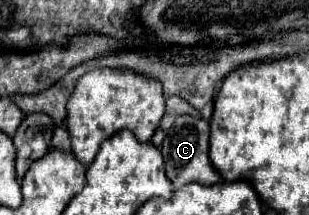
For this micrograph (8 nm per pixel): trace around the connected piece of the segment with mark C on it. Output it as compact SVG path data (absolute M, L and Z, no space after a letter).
M179 116L161 144L161 156L165 162L167 178L171 180L175 190L179 190L181 186L185 186L189 182L217 184L221 180L221 176L215 172L215 168L211 166L211 160L209 160L209 122L203 118Z

